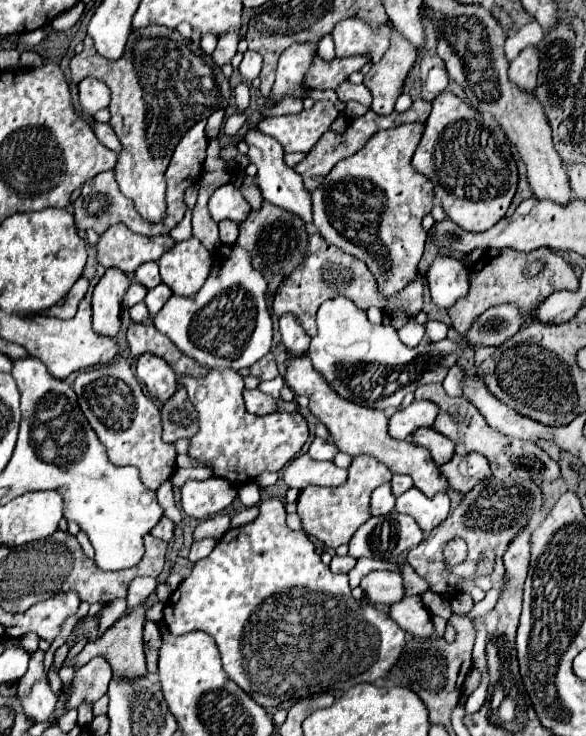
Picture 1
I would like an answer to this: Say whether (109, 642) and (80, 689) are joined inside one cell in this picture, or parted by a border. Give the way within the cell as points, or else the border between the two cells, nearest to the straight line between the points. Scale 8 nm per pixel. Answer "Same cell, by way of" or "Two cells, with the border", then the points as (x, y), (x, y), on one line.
Two cells, with the border (75, 669), (85, 666), (89, 660), (97, 656), (102, 656), (111, 665), (113, 675)

